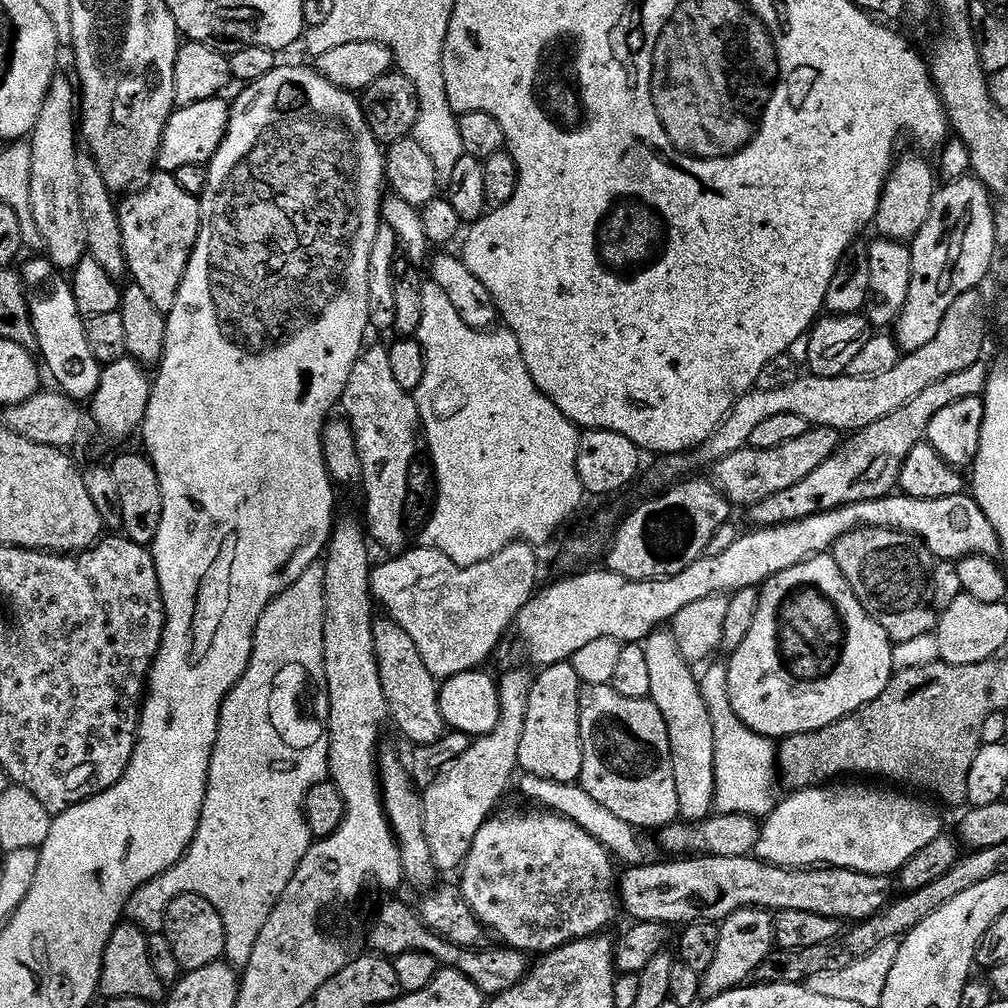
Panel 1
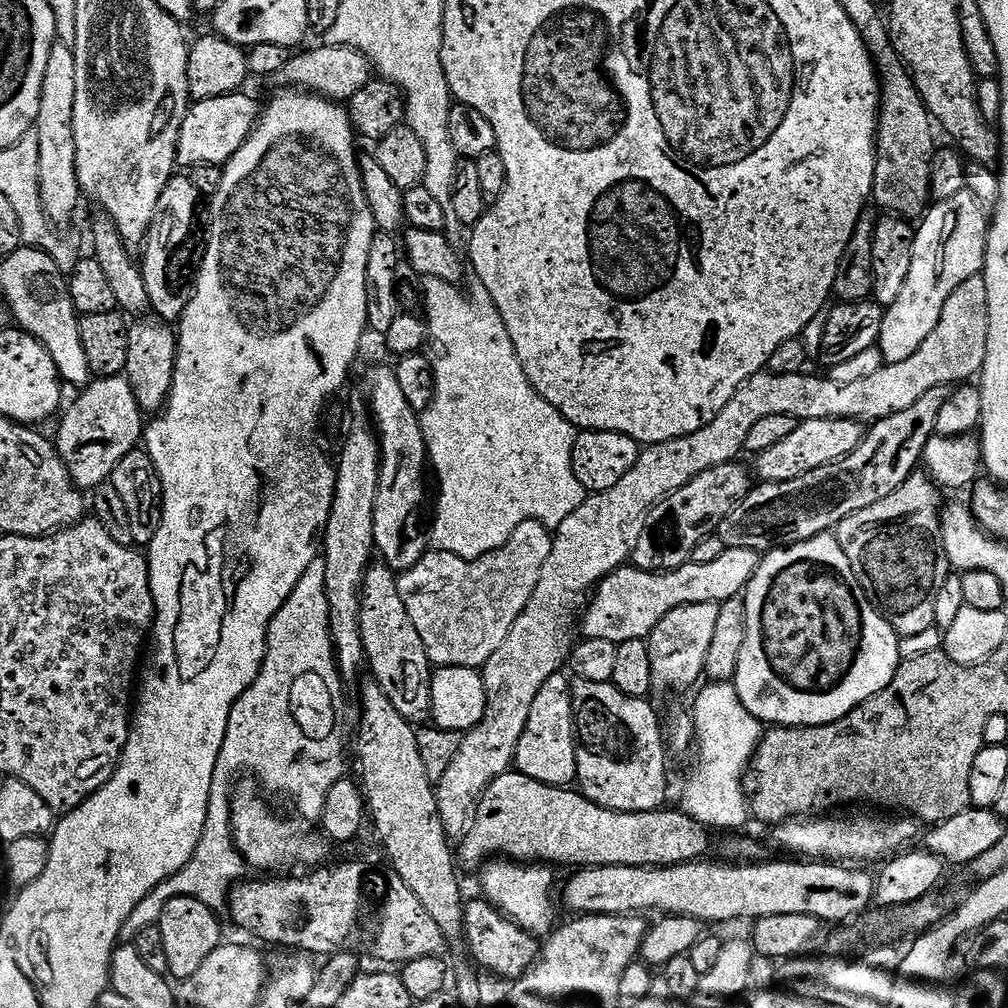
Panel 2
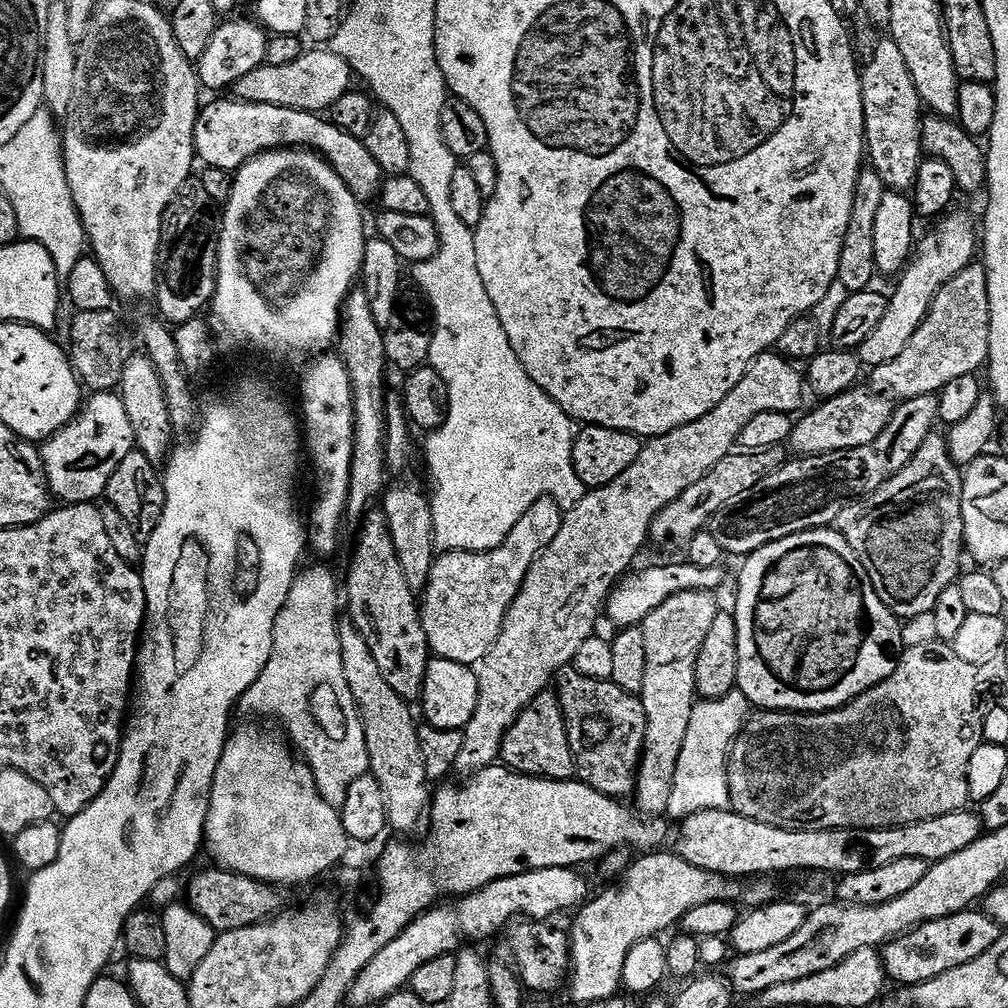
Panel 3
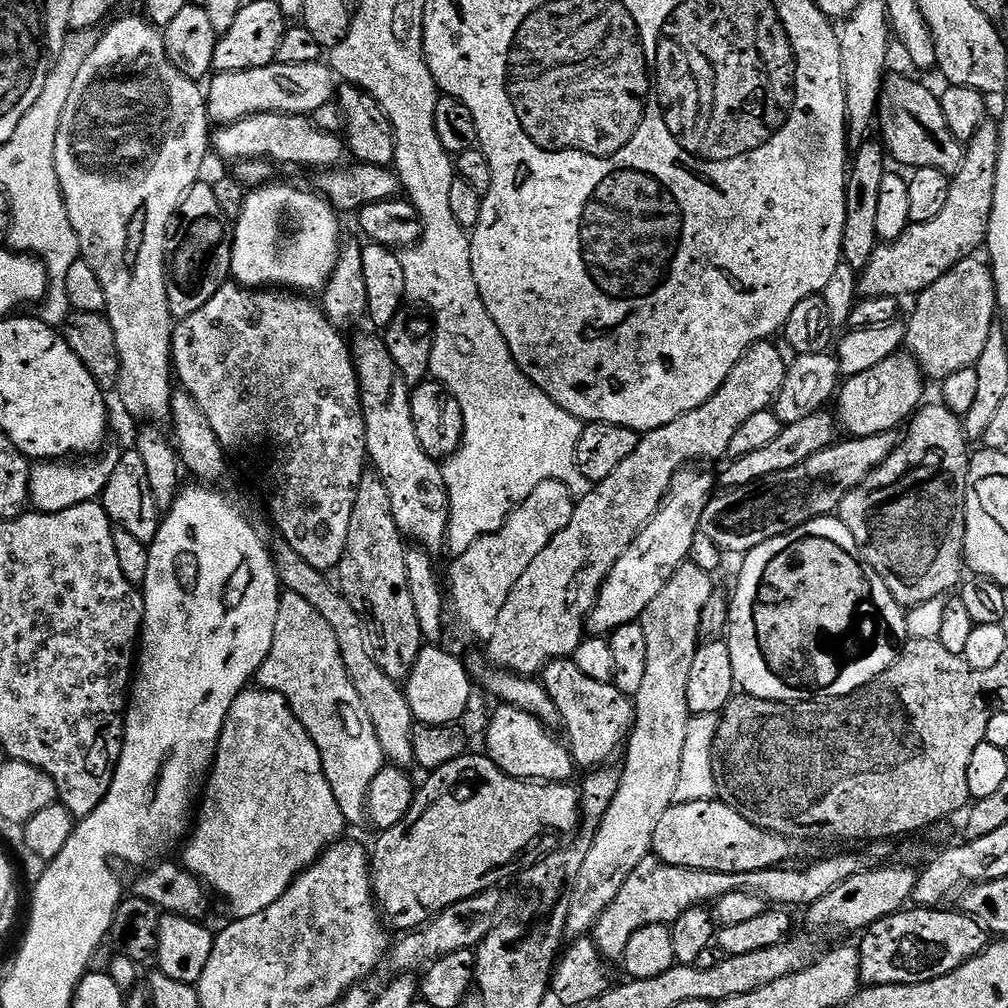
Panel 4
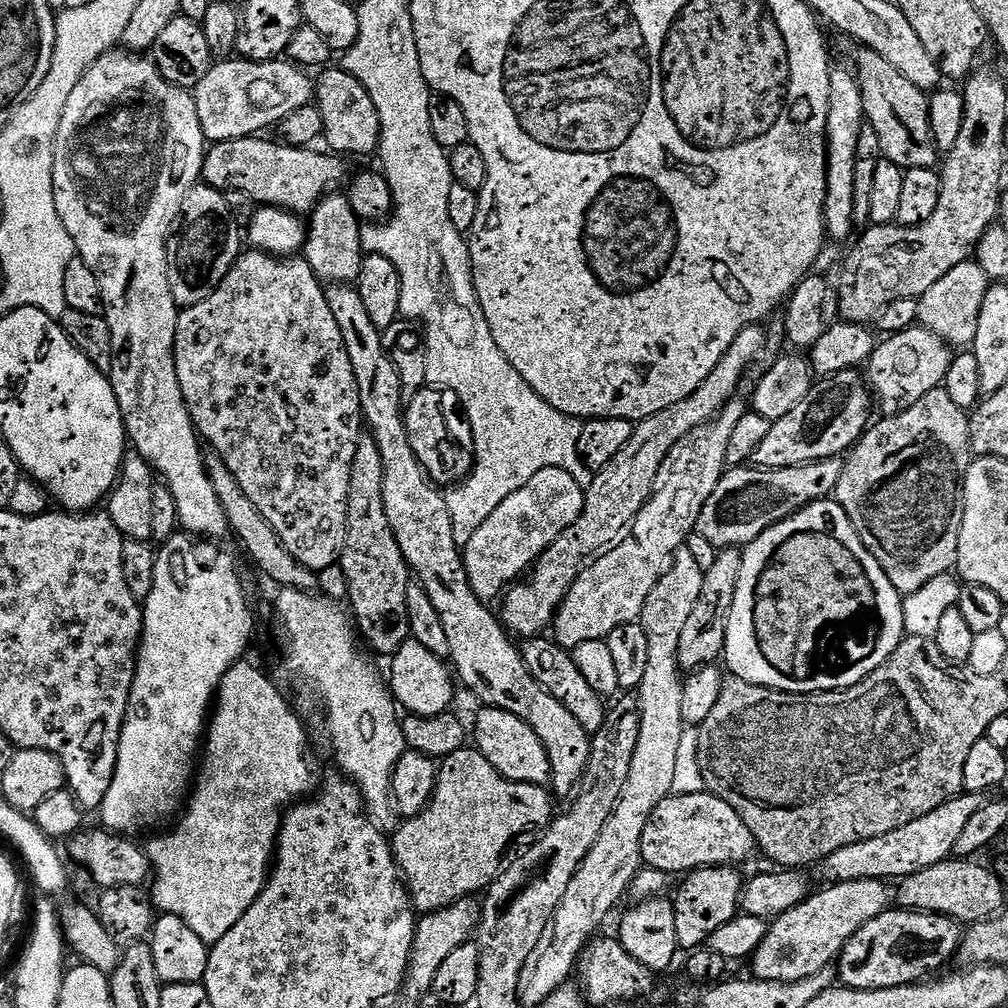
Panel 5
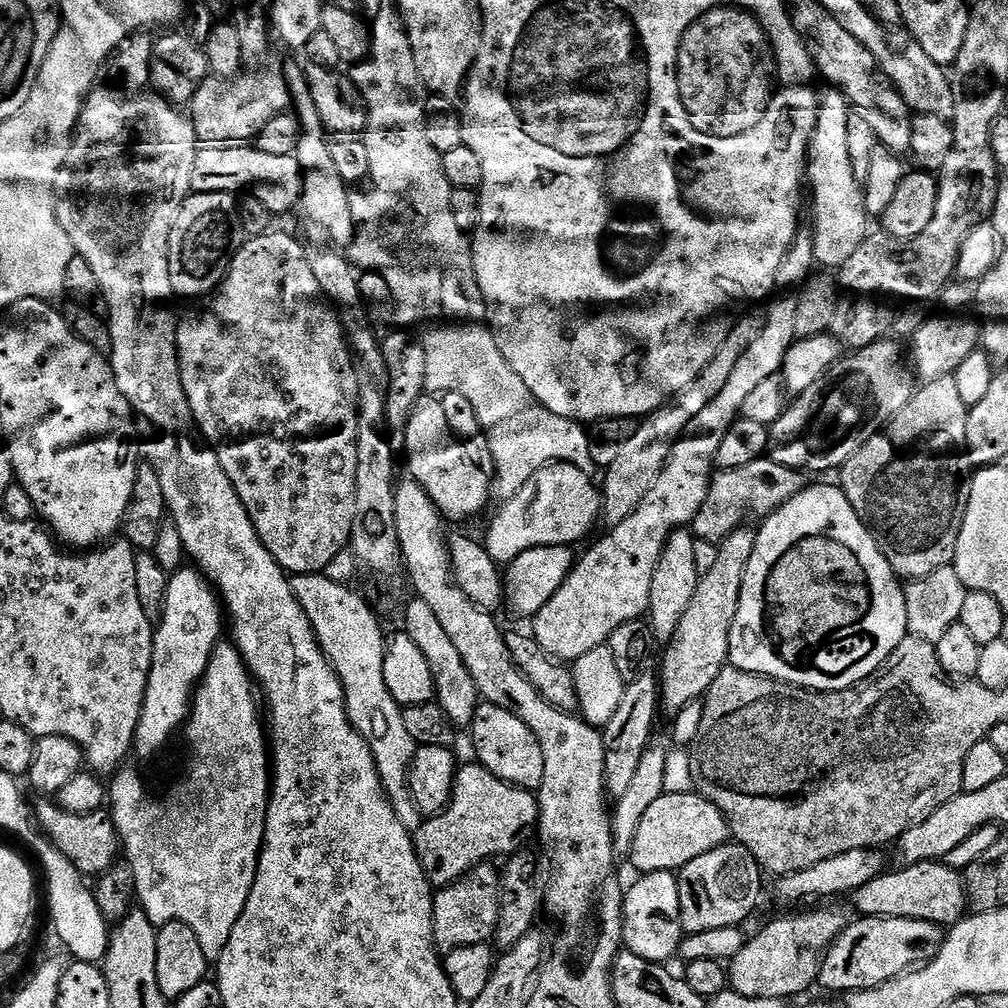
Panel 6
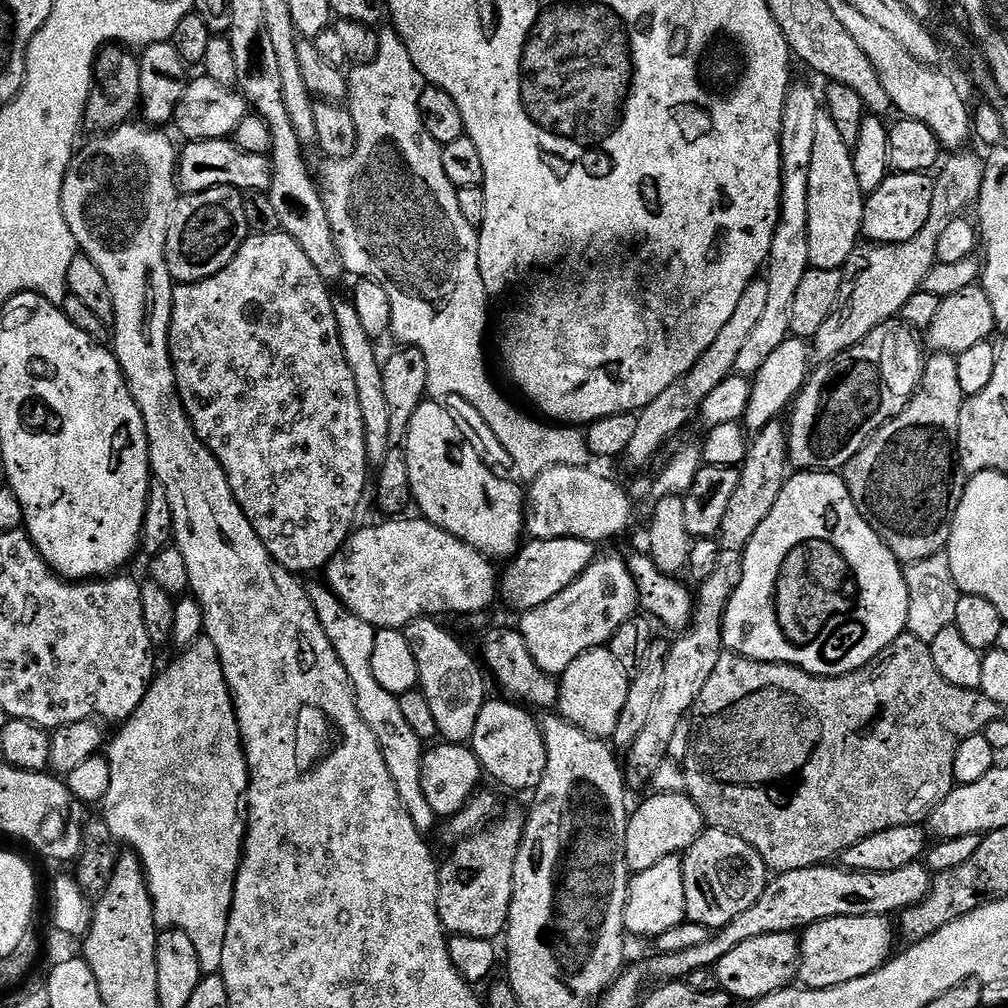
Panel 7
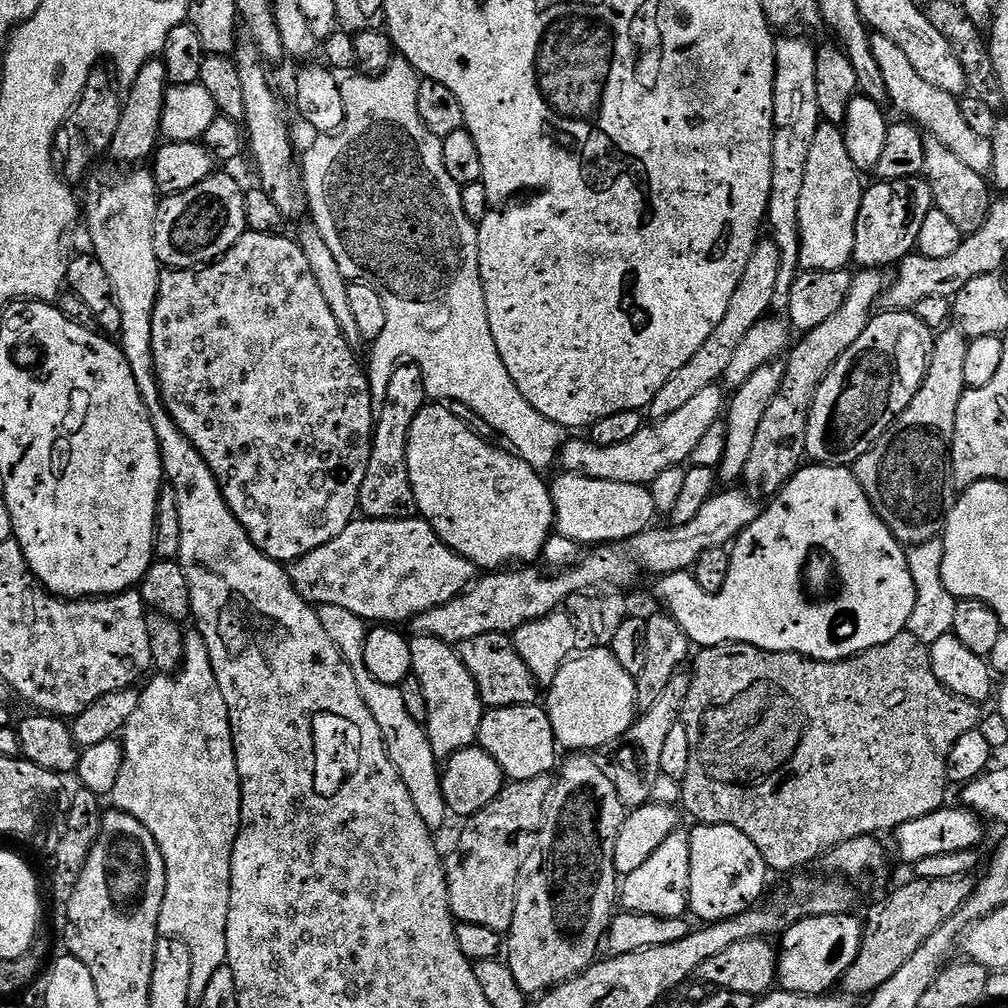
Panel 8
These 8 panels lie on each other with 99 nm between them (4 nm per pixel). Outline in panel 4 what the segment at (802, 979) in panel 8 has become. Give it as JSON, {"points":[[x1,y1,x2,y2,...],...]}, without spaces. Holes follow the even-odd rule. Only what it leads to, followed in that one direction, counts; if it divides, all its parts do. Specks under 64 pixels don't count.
{"points":[[912,906,866,929,858,941,861,981,868,986,930,982,942,978,942,974,950,974,950,970,984,951,990,936,973,916,966,916,960,910,940,911,944,910]]}

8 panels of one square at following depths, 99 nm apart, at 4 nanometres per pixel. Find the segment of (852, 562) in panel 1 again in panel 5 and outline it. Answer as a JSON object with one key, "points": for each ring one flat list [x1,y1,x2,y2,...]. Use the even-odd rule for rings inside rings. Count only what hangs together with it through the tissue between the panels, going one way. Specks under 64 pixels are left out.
{"points":[[941,386,930,390,926,398,914,402,904,412,881,421,877,428,869,427,851,449,849,460,840,471,834,499,846,510,866,550,886,570,886,578,890,578,901,597,906,597,922,590,932,578,955,569,958,534,964,517,964,479,974,459,970,416,965,409,954,406,950,394]]}

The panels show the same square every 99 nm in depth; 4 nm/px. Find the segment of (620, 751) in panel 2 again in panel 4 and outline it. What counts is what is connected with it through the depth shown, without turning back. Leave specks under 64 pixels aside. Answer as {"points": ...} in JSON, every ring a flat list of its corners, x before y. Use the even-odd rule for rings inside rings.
{"points":[[572,658,551,660,542,673,542,683,554,706,558,706,563,731,568,731,566,743,577,769,603,768,616,751,619,753,627,745,636,719,636,709,629,696,619,692,615,684,603,684,594,678,586,678]]}

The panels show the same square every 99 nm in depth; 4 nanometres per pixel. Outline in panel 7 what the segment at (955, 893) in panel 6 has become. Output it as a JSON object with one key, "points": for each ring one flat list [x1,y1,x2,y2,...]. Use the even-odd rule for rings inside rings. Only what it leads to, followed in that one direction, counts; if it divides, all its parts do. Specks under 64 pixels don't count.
{"points":[[923,863,902,866,902,870,889,872,849,872,843,866,817,866,790,870,773,875,764,888,764,893,750,906,750,910,742,910,738,918,734,918,722,929,713,931,706,942,693,946,690,950,678,950,678,954,661,952,653,955,648,964,648,972,660,982,684,980,694,970,703,968,715,969,716,963,734,946,749,938,762,938,762,934,778,934,779,932,796,932,820,920,842,918,843,916,882,916,905,912,910,906,920,904,922,898,932,885,933,873]]}

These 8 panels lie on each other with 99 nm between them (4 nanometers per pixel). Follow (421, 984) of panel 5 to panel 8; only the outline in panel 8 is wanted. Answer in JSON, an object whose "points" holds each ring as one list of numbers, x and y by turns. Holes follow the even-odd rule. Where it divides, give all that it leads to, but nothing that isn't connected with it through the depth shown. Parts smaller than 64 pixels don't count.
{"points":[[551,775,518,780,505,783,502,794,486,806,478,814,467,817,464,829,460,832,460,841,452,853,447,853,444,860,444,881,448,887,448,901,453,917,459,923,482,926,486,930,494,930,507,934,510,922,514,922,514,906,516,905,516,887,520,877,520,865,524,863,525,853,520,852,520,843,531,837,544,823,544,807,552,789,554,780]]}

